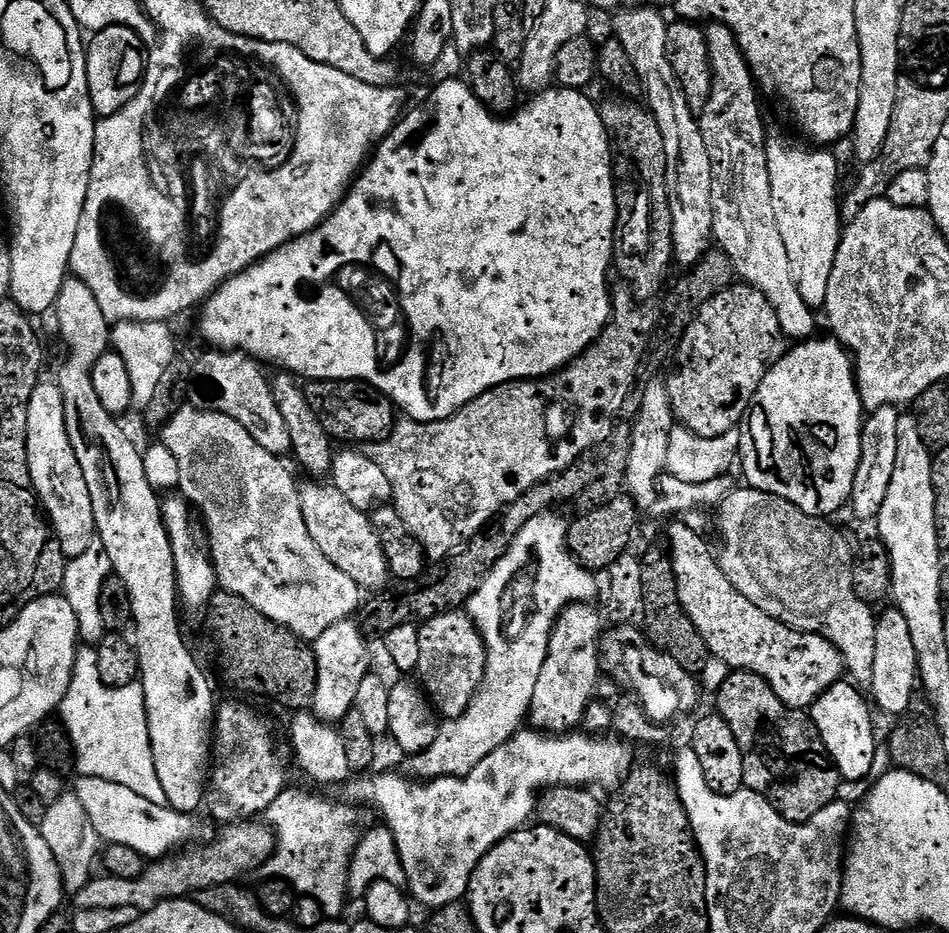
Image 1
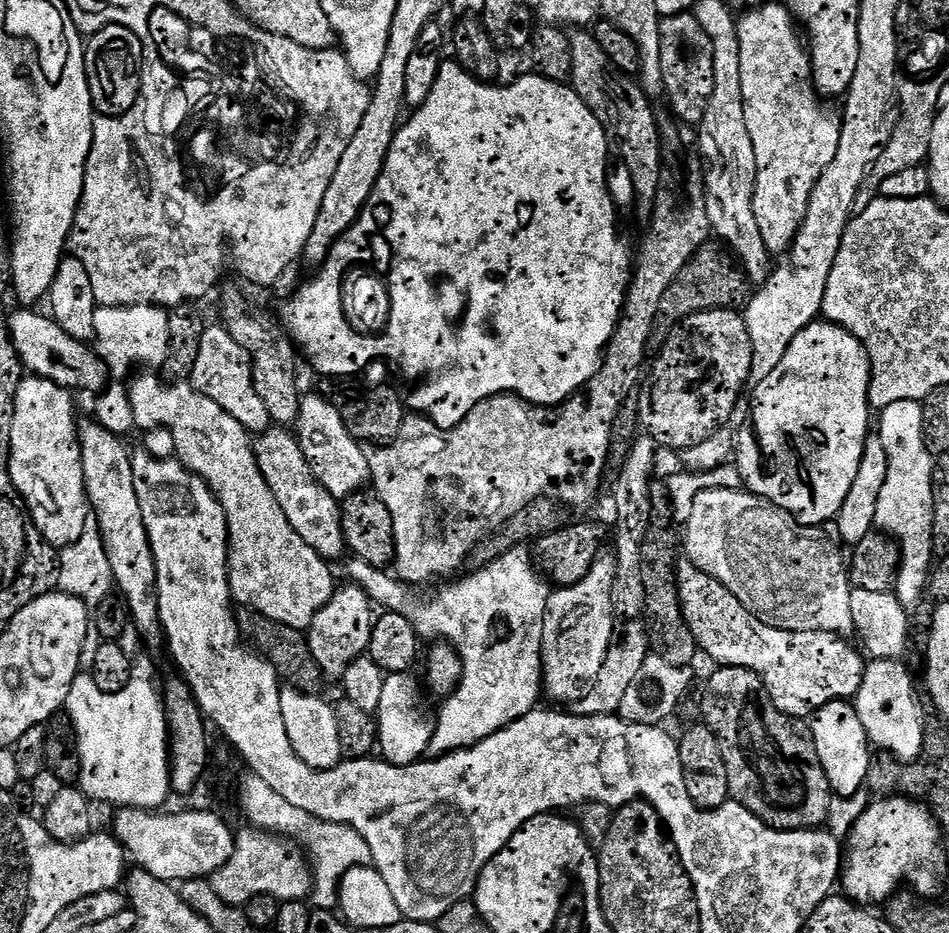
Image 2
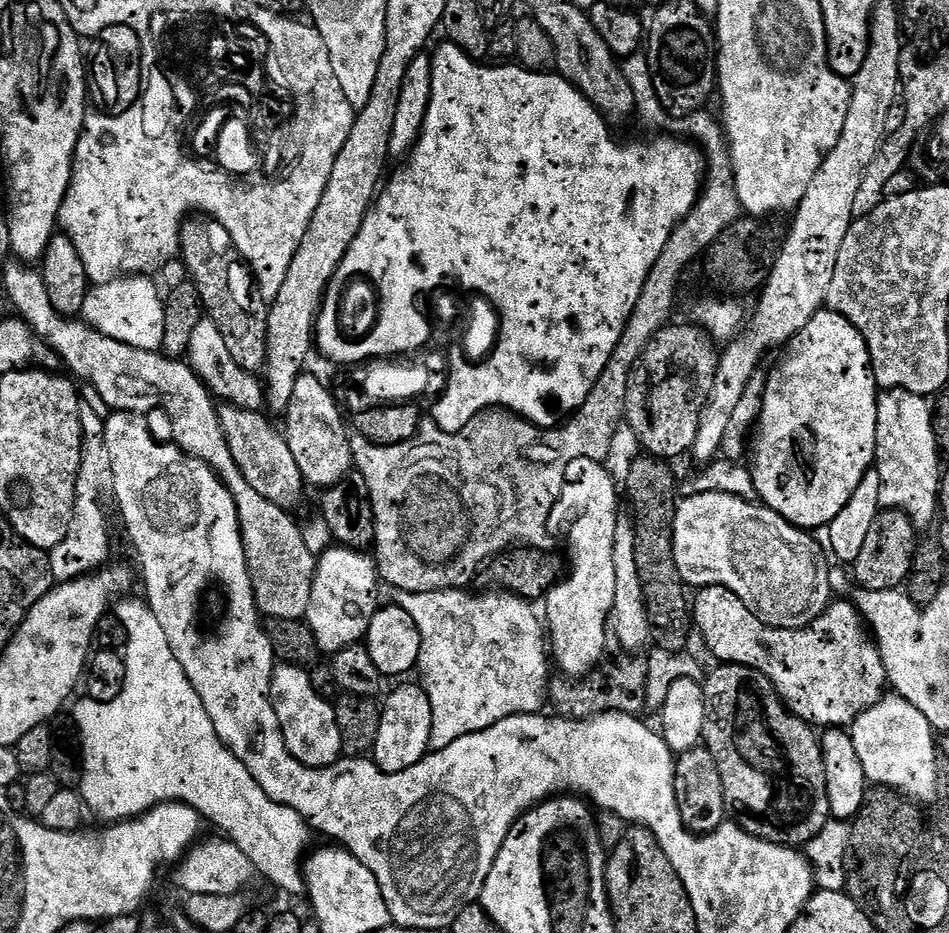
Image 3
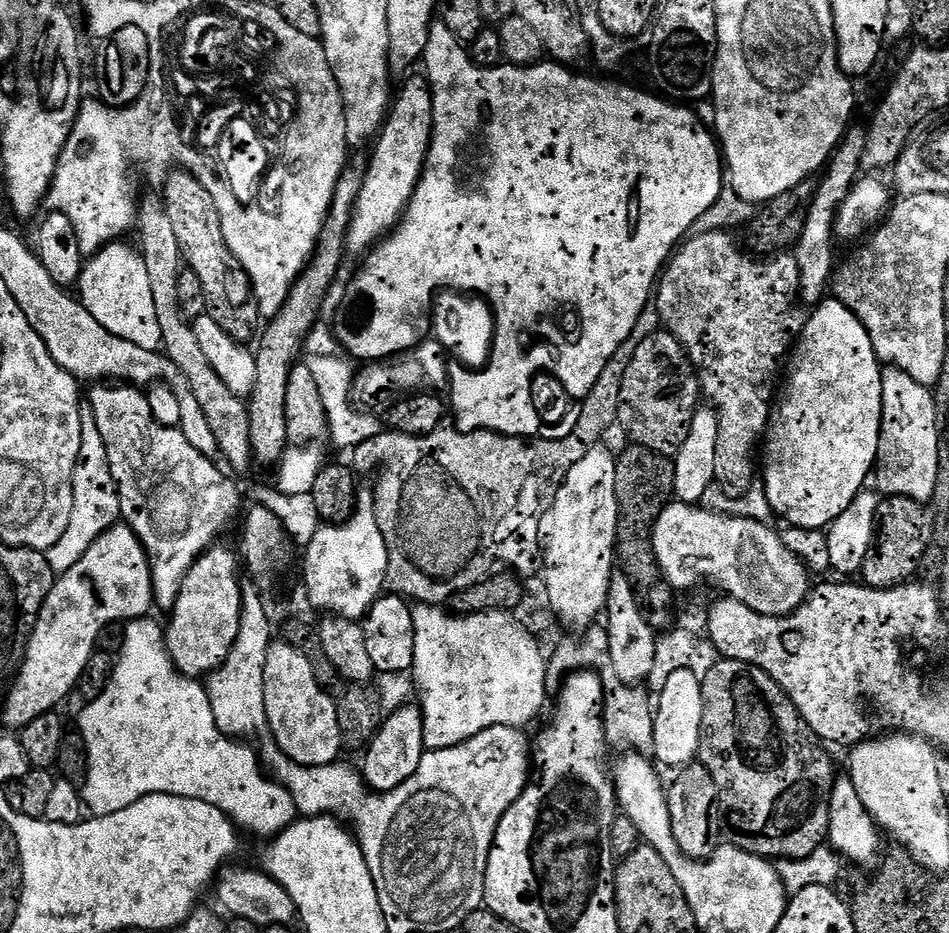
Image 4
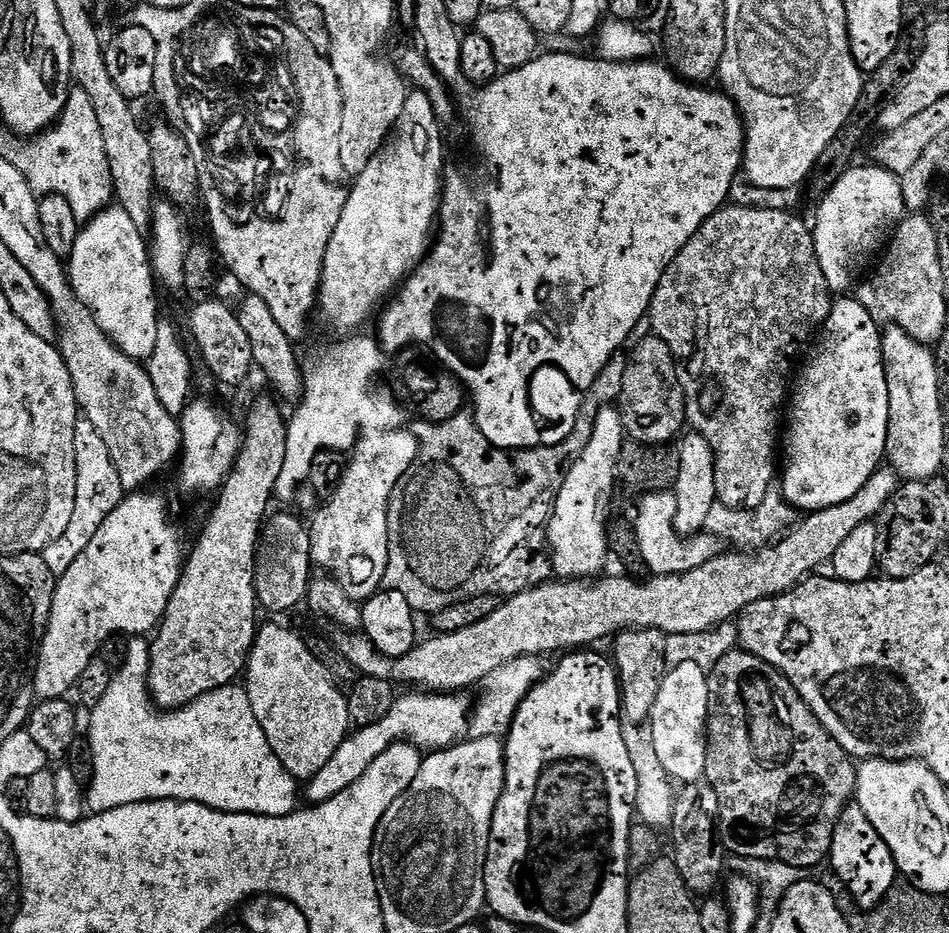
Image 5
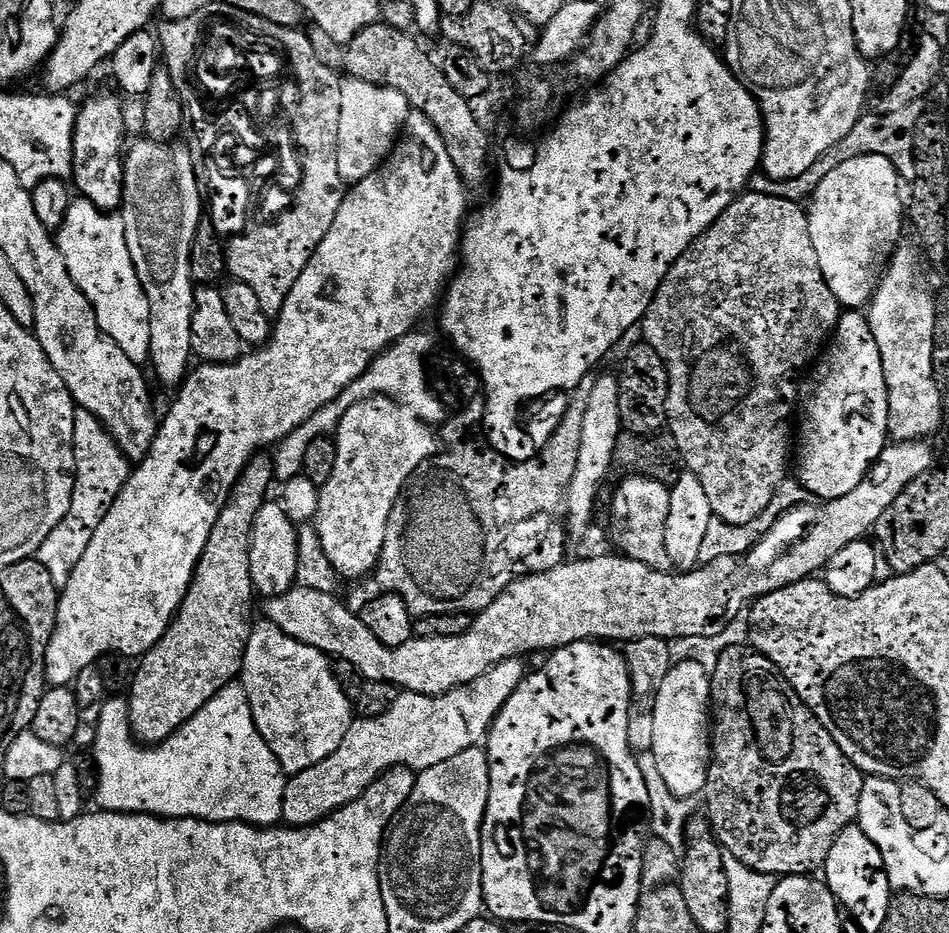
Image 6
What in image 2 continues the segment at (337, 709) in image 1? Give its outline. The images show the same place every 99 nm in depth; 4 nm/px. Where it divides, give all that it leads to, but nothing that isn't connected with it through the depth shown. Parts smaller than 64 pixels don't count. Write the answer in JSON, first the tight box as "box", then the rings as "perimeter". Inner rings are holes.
{"box":[306,586,372,678],"perimeter":[[[359,586],[347,587],[333,592],[328,605],[316,615],[311,628],[306,632],[310,650],[325,677],[343,678],[348,667],[367,653],[368,643],[372,637],[372,599]]]}

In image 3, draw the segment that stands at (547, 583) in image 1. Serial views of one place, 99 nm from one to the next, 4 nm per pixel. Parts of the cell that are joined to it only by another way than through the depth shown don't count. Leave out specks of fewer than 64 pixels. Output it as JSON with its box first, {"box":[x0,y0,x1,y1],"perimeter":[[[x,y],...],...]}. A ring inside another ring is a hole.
{"box":[394,588,550,749],"perimeter":[[[447,588],[441,592],[396,592],[394,603],[402,610],[406,610],[406,614],[410,614],[410,618],[414,618],[414,626],[418,626],[418,634],[420,635],[418,673],[420,672],[421,678],[419,677],[419,679],[422,681],[424,693],[430,698],[430,710],[432,711],[432,729],[430,730],[430,742],[428,743],[429,749],[445,748],[446,746],[450,746],[450,742],[454,742],[466,734],[481,732],[511,716],[527,716],[529,714],[539,713],[545,707],[550,673],[548,674],[546,669],[540,668],[540,655],[543,652],[545,655],[546,652],[546,628],[538,612],[538,617],[536,617],[536,612],[532,609],[535,607],[529,601],[524,600],[521,596],[513,596],[511,592],[502,592],[499,590],[488,590],[483,594],[477,594],[472,590]]]}

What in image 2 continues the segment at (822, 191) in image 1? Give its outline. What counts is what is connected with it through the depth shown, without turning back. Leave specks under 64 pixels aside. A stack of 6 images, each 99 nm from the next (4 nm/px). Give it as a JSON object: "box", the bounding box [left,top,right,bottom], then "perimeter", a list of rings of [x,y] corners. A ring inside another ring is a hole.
{"box":[736,3,841,253],"perimeter":[[[783,3],[764,4],[761,8],[752,8],[743,17],[739,17],[736,29],[738,30],[738,42],[740,43],[740,65],[742,66],[742,96],[746,106],[746,126],[750,129],[750,142],[754,142],[754,158],[756,159],[756,185],[754,186],[754,218],[758,222],[758,228],[762,230],[762,240],[766,242],[769,253],[787,253],[796,241],[796,235],[800,233],[804,219],[808,214],[808,207],[812,198],[812,191],[823,174],[824,168],[834,162],[834,154],[838,154],[838,142],[840,141],[841,117],[836,116],[827,108],[825,101],[816,90],[816,84],[812,81],[812,54],[797,21]]]}

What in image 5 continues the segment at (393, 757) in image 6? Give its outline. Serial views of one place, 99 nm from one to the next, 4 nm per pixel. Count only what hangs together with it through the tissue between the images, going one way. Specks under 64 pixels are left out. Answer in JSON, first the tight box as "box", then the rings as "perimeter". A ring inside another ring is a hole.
{"box":[306,694,470,805],"perimeter":[[[416,694],[420,696],[404,696],[393,699],[392,708],[378,722],[374,722],[365,728],[356,728],[338,746],[334,752],[334,758],[318,770],[306,781],[308,788],[309,805],[321,804],[354,786],[366,770],[390,746],[401,742],[411,742],[421,750],[439,750],[441,748],[450,748],[454,744],[459,744],[465,739],[468,731],[468,722],[470,719],[470,700],[468,704],[467,695],[464,694]]]}

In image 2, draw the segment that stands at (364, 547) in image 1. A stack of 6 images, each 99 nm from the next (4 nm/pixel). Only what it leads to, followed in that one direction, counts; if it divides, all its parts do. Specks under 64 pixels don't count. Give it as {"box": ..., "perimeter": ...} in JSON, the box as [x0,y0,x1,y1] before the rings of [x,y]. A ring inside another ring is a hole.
{"box":[255,426,346,562],"perimeter":[[[272,426],[267,432],[255,437],[256,461],[266,478],[270,490],[274,490],[274,498],[278,498],[278,506],[282,506],[282,514],[294,526],[298,538],[313,548],[319,556],[329,562],[335,562],[346,552],[346,537],[342,527],[342,504],[337,497],[326,490],[314,478],[310,470],[310,462],[306,462],[306,454],[302,454],[300,441],[287,427]]]}

